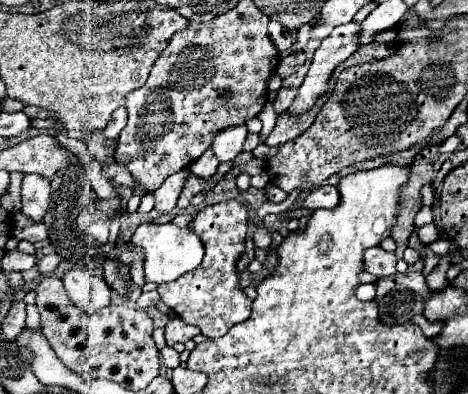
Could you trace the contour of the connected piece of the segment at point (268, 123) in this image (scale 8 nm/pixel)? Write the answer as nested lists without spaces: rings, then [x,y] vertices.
[[[267,102],[262,108],[261,112],[258,114],[258,117],[260,118],[262,122],[262,130],[259,133],[260,143],[264,143],[268,135],[273,130],[276,124],[278,115],[275,112],[271,103]]]

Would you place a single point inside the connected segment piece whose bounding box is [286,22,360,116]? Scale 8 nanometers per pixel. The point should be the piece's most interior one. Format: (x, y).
(343, 41)

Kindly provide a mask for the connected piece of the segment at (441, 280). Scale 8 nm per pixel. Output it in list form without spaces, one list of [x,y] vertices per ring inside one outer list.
[[[440,260],[438,268],[428,276],[428,286],[432,288],[432,292],[438,292],[438,290],[444,290],[444,286],[448,286],[448,280],[446,280],[446,270],[448,270],[448,260]]]

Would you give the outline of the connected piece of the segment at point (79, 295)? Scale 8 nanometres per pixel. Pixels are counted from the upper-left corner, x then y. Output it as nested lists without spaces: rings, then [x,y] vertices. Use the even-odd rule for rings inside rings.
[[[70,270],[62,278],[70,300],[84,312],[94,314],[110,304],[110,286],[104,278],[92,276],[88,270]]]

